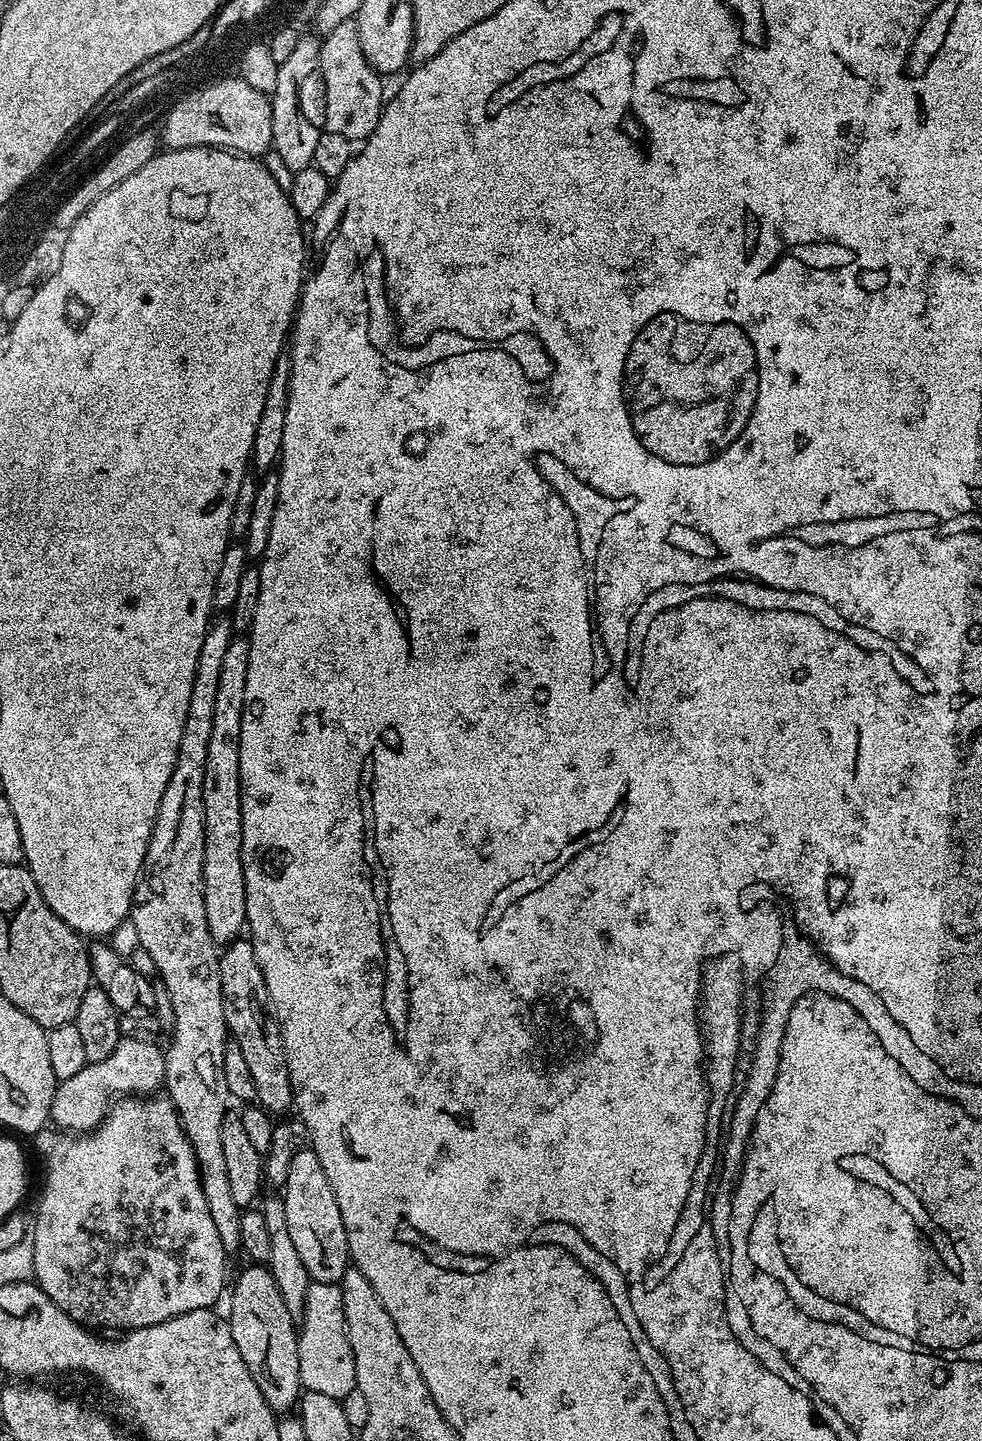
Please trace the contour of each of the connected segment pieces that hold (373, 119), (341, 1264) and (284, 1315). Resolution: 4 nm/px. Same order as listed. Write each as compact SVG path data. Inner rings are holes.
M355 19L342 22L342 26L335 27L330 34L320 40L319 79L324 79L324 124L323 127L334 134L342 134L342 138L353 142L363 142L378 126L380 113L384 111L386 92L380 73L372 69L366 62L366 54L362 54L362 42L358 42L358 30Z
M301 1147L294 1158L290 1158L290 1174L286 1174L282 1199L286 1210L286 1230L290 1230L290 1238L302 1258L302 1266L306 1266L308 1277L318 1284L339 1284L350 1266L346 1226L342 1222L342 1210L338 1210L338 1198L334 1198L330 1178L326 1178L326 1170L322 1170L322 1162L318 1162L318 1154L314 1154L311 1147Z
M248 1266L240 1272L236 1285L231 1285L232 1313L227 1313L226 1319L230 1330L234 1334L234 1346L238 1346L238 1354L242 1354L242 1362L246 1362L246 1370L250 1370L250 1378L262 1390L262 1398L277 1414L288 1414L299 1405L302 1395L300 1383L300 1371L298 1370L298 1335L297 1321L290 1318L290 1310L286 1310L286 1302L282 1299L282 1293L278 1291L278 1285L274 1283L272 1271L267 1266Z

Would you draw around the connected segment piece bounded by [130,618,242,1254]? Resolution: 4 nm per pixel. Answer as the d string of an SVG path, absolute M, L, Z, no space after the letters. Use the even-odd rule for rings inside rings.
M213 619L208 625L206 638L202 638L202 651L198 653L198 666L194 674L194 690L190 690L190 710L186 726L182 730L182 742L178 750L178 762L170 782L166 782L166 794L162 794L162 806L158 806L158 818L150 834L150 846L146 850L144 870L132 895L130 918L138 930L138 942L153 959L153 969L169 991L174 1006L174 1026L170 1031L172 1041L166 1045L165 1078L166 1095L176 1107L180 1124L190 1138L190 1146L200 1167L202 1192L206 1194L206 1206L210 1206L210 1219L222 1238L225 1253L239 1253L241 1209L230 1191L226 1174L226 1161L222 1151L222 1118L230 1111L230 1095L225 1081L223 1054L228 1048L230 1036L228 1023L222 1014L222 982L218 978L220 955L214 938L210 938L210 926L206 926L206 902L202 886L202 858L204 857L204 811L202 810L202 782L206 778L206 750L210 747L210 730L214 727L214 702L218 695L218 678L222 675L222 661L234 638L231 619Z

